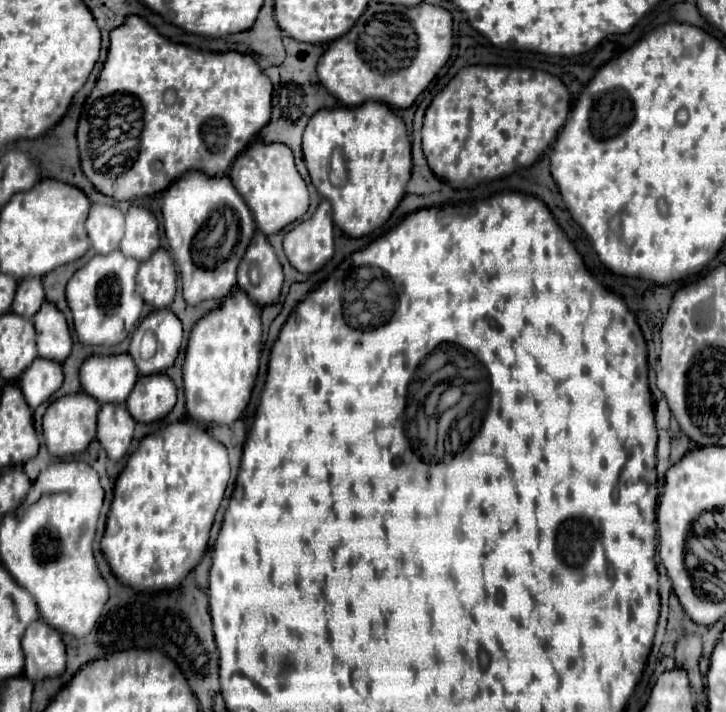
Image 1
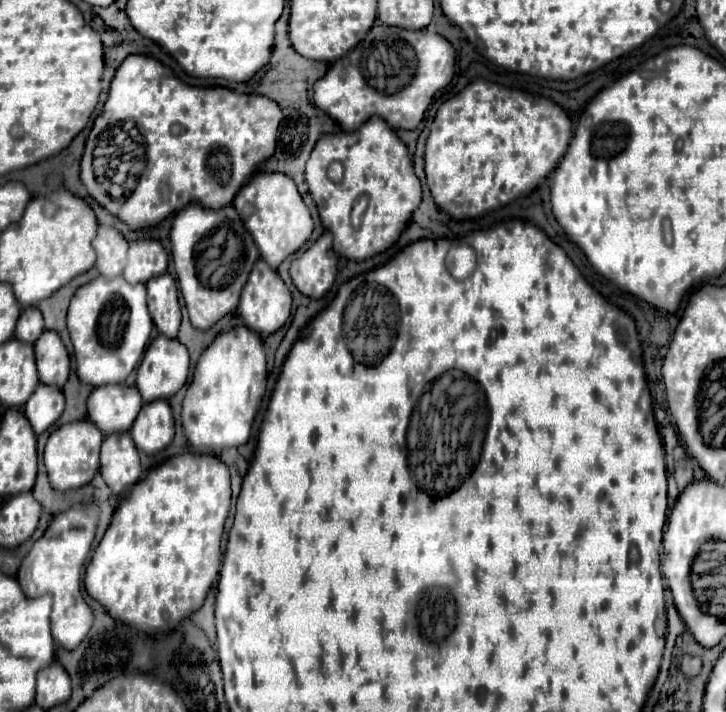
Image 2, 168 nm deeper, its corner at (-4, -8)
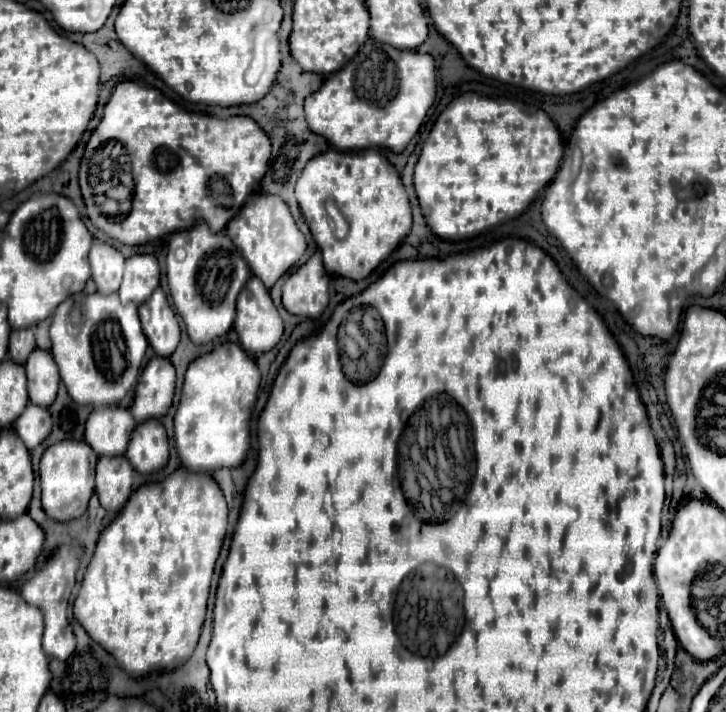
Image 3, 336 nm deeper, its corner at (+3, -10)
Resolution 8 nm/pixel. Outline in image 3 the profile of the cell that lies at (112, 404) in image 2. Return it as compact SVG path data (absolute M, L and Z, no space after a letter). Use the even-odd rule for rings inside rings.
M98 406L86 420L84 440L96 454L118 456L126 452L130 434L136 422L128 408L122 406Z

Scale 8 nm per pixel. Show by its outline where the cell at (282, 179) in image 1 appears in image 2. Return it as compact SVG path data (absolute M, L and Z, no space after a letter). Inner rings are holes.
M257 174L241 192L237 194L237 200L233 202L237 214L241 216L245 228L251 232L261 258L277 270L279 264L295 254L309 238L313 232L313 220L309 210L305 208L297 186L289 176L269 176L269 174Z

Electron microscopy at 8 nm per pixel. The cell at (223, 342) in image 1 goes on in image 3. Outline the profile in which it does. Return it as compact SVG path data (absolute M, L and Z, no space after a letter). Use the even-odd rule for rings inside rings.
M224 342L188 364L180 404L174 416L174 440L182 466L216 470L240 466L250 448L250 410L256 402L260 370L236 342Z

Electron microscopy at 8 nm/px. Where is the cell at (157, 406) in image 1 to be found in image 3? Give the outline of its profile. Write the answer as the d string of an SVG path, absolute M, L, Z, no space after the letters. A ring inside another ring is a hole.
M158 420L136 426L126 458L142 474L164 468L168 462L168 438L164 426Z

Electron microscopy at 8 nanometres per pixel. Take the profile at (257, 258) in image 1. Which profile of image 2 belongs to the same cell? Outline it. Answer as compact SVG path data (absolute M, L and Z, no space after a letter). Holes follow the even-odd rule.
M257 260L257 264L253 266L253 272L249 274L249 284L245 284L245 292L241 292L241 304L237 308L237 314L241 316L247 328L259 332L259 336L263 338L275 334L289 320L291 294L283 284L283 280L277 276L277 272L271 270L269 264L265 264L265 260Z

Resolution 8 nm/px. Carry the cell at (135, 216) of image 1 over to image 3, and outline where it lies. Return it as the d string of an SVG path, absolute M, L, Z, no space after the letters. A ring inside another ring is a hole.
M136 254L126 260L124 278L120 284L120 300L122 304L134 302L142 304L154 288L160 284L158 260L152 254Z

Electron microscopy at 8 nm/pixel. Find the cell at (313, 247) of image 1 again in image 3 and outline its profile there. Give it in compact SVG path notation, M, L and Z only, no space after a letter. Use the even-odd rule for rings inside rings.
M316 250L306 264L296 268L282 286L282 302L290 314L316 318L328 304L330 274L322 264L322 254Z

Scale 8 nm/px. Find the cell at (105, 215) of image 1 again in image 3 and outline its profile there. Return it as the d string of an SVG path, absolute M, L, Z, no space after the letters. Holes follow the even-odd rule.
M94 240L90 248L90 268L92 268L92 280L98 286L98 292L112 294L118 290L122 280L124 256L114 246Z

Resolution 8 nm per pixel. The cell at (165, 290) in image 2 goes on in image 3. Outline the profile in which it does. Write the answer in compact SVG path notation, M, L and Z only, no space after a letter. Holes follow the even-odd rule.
M162 288L154 290L154 294L138 308L138 312L142 330L154 352L158 356L170 356L180 340L180 324Z

